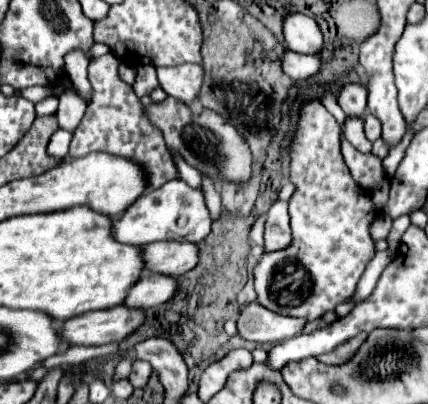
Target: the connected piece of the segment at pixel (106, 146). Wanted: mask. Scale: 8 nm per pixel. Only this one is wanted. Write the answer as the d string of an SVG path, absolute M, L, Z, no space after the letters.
M108 52L100 58L94 58L90 62L88 78L94 88L94 98L88 104L82 122L74 130L68 156L76 158L76 156L84 156L92 150L104 150L104 152L112 152L118 156L134 158L144 164L146 172L150 168L148 188L152 190L152 188L158 188L160 184L166 184L168 180L176 178L178 172L176 172L176 166L172 164L172 156L166 148L162 132L156 126L148 124L148 120L144 120L144 116L142 116L144 106L138 102L132 86L126 84L124 80L120 80L118 64L120 64L120 60L116 60L116 56L112 56L112 52Z

